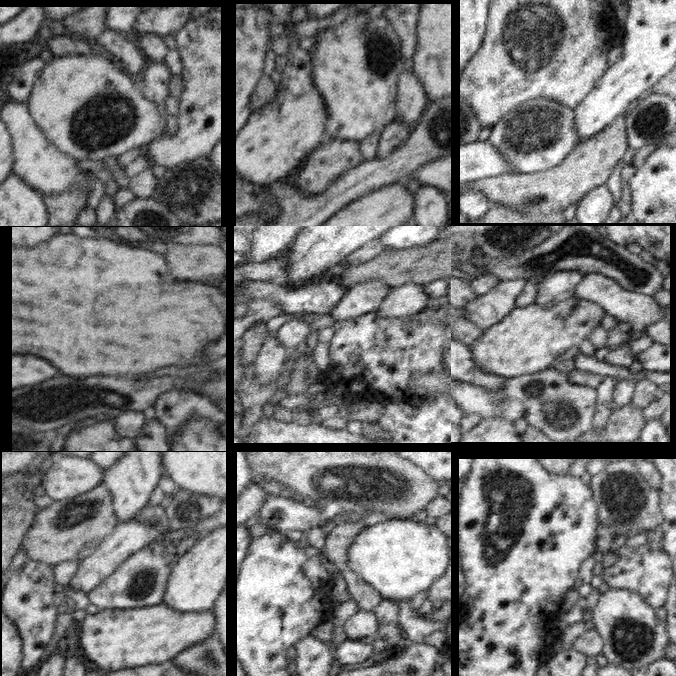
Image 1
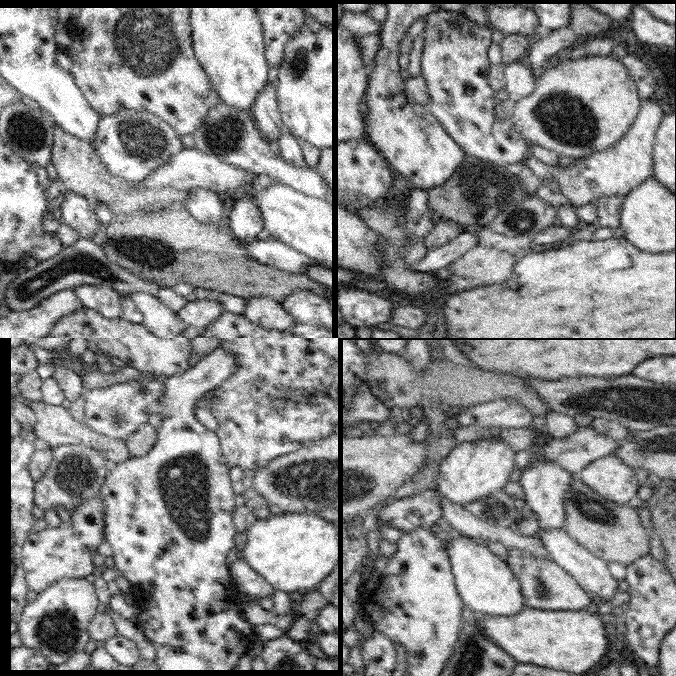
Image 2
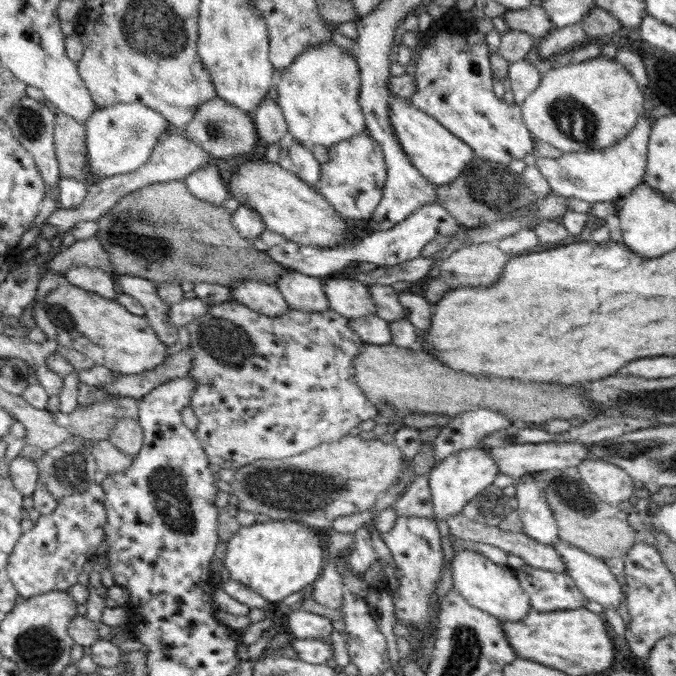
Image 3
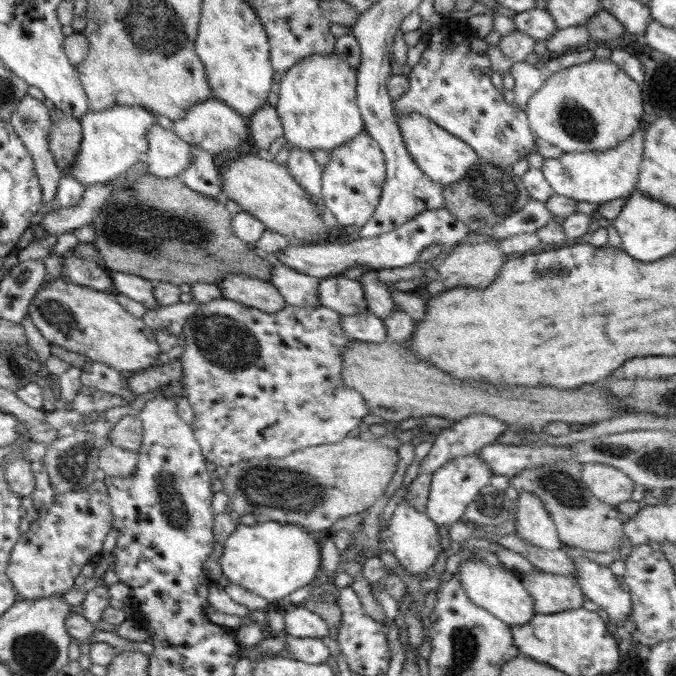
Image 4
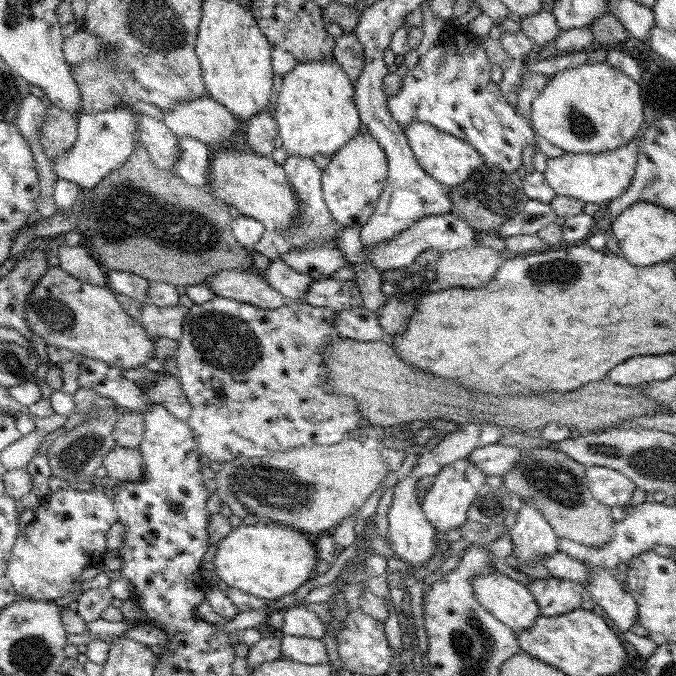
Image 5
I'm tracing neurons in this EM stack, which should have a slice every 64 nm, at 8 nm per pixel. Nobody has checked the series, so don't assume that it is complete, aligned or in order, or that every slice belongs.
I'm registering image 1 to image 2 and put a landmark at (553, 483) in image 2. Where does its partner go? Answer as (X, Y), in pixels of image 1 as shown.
(128, 482)

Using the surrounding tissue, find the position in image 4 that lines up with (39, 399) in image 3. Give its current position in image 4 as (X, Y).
(39, 399)

